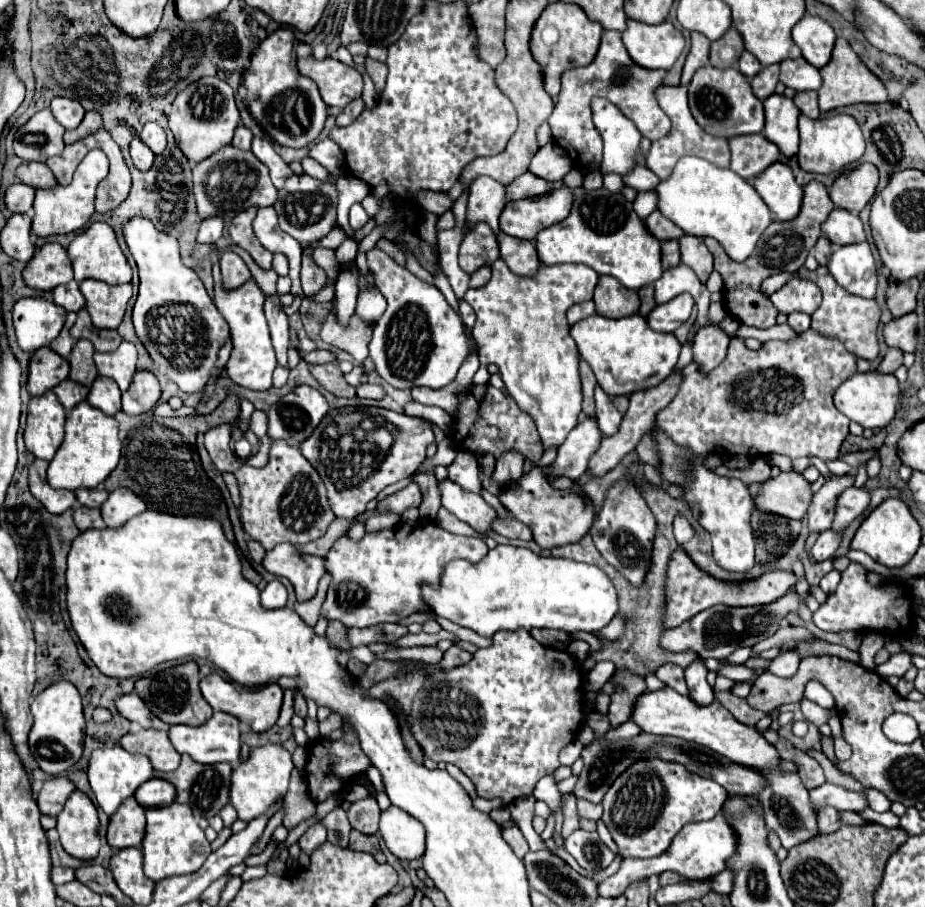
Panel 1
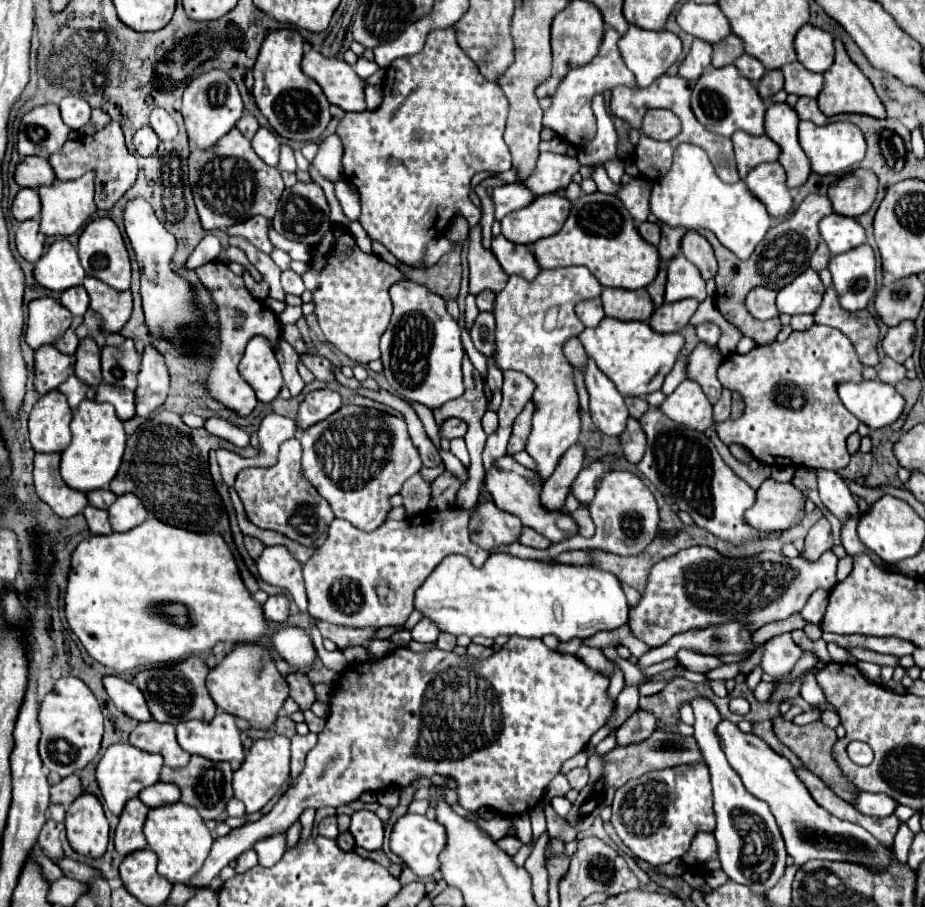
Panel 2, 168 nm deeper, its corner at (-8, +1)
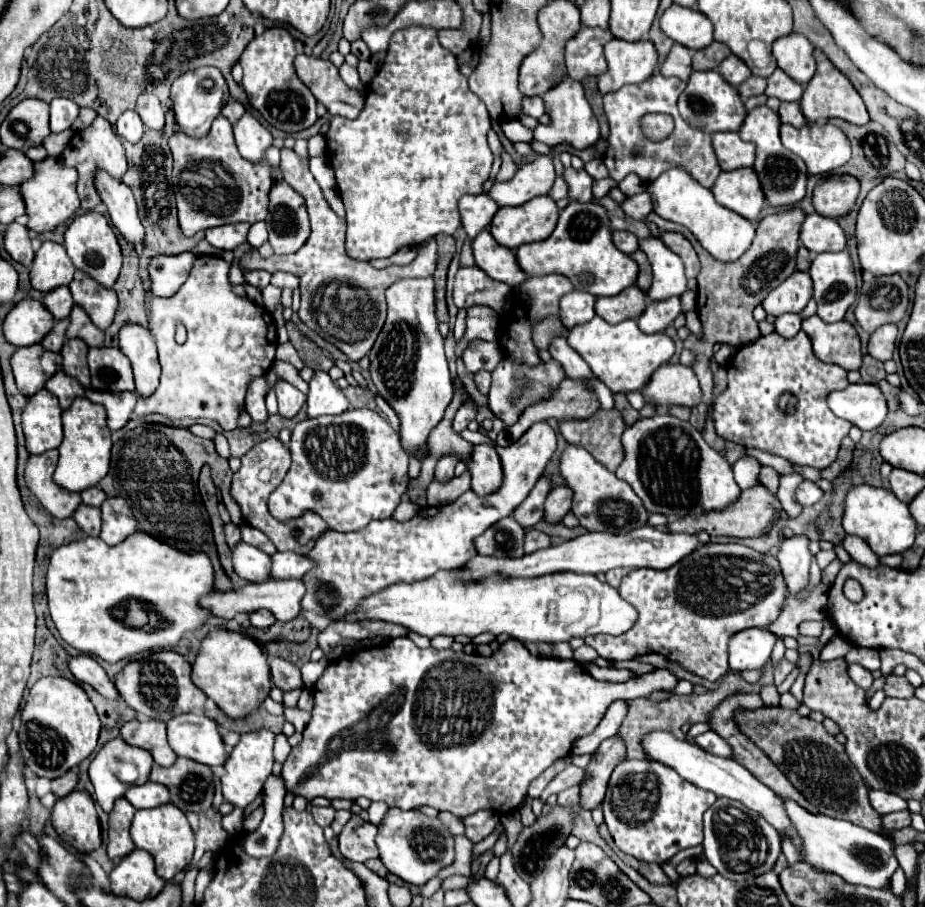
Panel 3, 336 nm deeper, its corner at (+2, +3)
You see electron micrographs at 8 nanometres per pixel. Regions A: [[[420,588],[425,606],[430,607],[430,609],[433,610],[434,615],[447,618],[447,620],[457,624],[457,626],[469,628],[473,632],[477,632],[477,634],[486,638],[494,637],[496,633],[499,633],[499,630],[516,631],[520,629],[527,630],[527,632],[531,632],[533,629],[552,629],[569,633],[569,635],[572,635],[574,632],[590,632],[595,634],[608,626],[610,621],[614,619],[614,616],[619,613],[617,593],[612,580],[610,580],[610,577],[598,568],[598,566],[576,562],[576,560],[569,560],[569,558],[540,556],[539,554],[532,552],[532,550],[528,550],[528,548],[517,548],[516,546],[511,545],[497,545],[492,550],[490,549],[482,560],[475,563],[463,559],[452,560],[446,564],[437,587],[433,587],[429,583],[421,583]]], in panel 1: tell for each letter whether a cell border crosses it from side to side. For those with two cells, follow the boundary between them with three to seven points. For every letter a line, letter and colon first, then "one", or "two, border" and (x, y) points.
A: one

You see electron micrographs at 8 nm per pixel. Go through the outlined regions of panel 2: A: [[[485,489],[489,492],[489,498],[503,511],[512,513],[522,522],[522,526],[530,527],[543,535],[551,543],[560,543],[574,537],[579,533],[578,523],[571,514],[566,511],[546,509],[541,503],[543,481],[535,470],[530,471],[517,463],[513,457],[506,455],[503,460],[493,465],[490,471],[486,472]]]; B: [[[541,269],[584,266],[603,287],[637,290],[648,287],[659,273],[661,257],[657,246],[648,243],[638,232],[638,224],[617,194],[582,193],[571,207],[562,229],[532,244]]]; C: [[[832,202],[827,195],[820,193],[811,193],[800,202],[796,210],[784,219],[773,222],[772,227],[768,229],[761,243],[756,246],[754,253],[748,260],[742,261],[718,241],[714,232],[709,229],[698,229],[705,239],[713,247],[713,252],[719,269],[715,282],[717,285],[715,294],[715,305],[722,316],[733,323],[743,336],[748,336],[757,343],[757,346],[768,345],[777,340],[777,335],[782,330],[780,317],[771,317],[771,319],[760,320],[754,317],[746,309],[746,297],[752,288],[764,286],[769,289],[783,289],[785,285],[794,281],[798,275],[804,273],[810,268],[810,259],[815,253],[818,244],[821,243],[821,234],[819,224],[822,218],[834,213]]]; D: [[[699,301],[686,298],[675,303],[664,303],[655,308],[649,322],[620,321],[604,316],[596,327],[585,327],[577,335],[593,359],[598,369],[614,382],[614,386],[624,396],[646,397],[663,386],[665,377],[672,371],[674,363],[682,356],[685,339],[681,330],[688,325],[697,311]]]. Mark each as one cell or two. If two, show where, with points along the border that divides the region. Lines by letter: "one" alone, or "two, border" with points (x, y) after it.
A: one
B: one
C: one
D: two, border (649, 322), (649, 325), (658, 332), (680, 332)

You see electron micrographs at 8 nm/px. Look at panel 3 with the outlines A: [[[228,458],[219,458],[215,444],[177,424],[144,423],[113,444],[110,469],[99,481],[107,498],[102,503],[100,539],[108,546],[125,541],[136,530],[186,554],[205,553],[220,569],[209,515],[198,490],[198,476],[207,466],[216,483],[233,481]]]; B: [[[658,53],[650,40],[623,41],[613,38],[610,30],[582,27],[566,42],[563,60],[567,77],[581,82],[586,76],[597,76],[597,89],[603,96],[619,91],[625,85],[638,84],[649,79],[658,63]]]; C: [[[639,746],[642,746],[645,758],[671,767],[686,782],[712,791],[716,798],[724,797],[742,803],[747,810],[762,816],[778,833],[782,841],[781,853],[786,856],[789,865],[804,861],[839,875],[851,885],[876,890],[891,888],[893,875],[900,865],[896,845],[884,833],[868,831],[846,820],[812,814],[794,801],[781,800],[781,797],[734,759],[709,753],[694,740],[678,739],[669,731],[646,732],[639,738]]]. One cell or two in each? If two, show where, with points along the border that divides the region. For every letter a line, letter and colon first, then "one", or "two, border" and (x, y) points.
A: two, border (107, 497), (120, 495), (123, 498), (134, 517), (137, 529)
B: two, border (612, 37), (603, 46), (606, 68), (596, 75)
C: two, border (783, 800), (786, 814), (802, 843), (797, 849), (788, 840), (782, 841)

